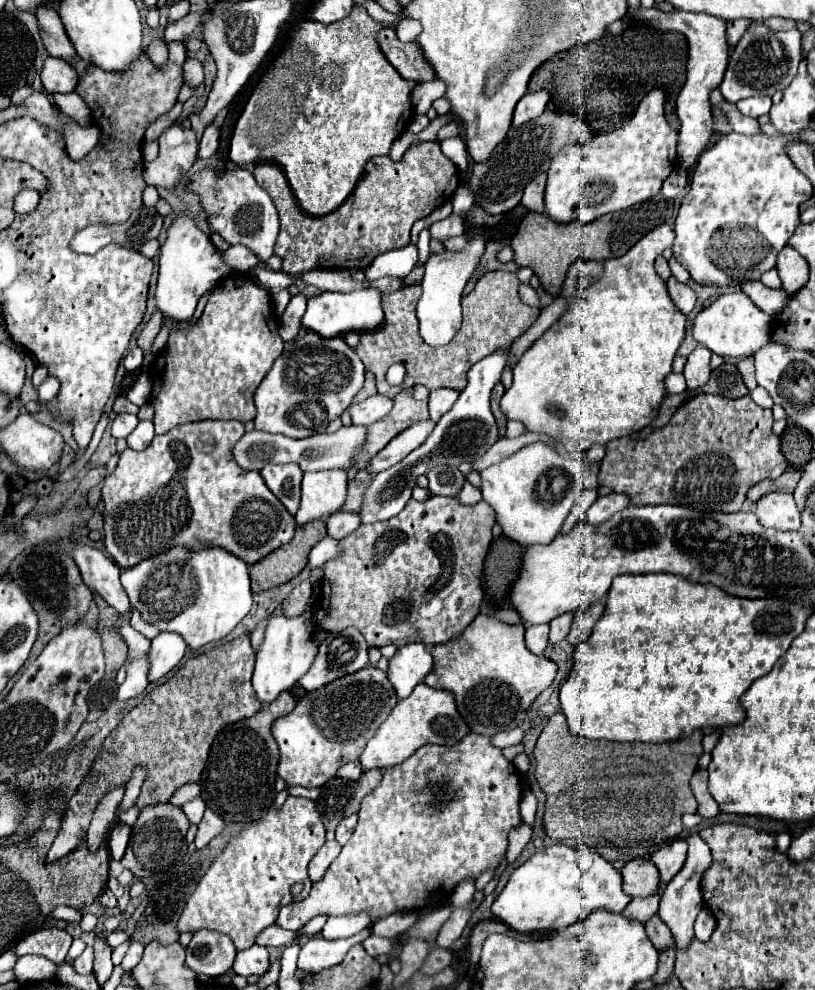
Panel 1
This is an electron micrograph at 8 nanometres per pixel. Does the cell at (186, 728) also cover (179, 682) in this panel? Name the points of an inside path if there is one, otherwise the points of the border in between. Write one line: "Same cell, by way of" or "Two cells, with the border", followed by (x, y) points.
Same cell, by way of (187, 724)

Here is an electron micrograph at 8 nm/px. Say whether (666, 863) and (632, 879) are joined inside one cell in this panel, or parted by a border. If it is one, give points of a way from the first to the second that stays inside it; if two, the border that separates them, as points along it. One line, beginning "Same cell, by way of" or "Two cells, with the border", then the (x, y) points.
Two cells, with the border (650, 858), (653, 861), (653, 864), (657, 866), (657, 870), (659, 873), (659, 888), (661, 890)

